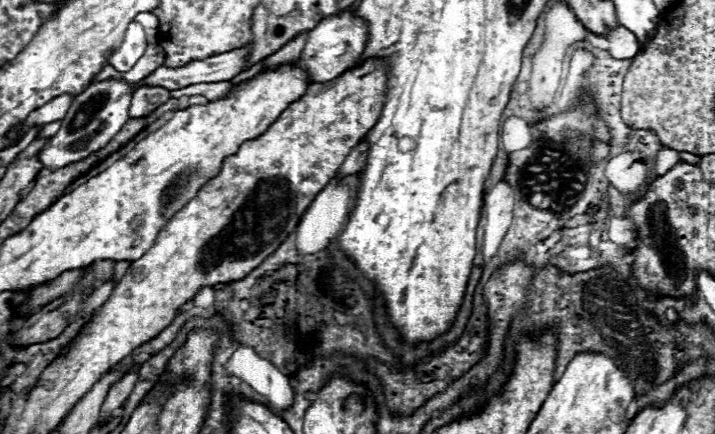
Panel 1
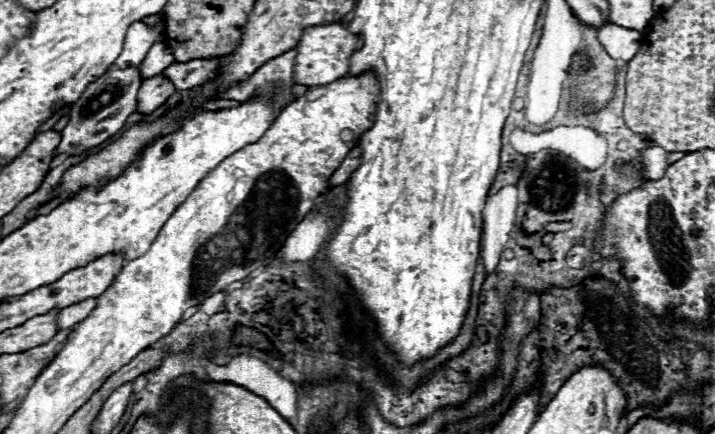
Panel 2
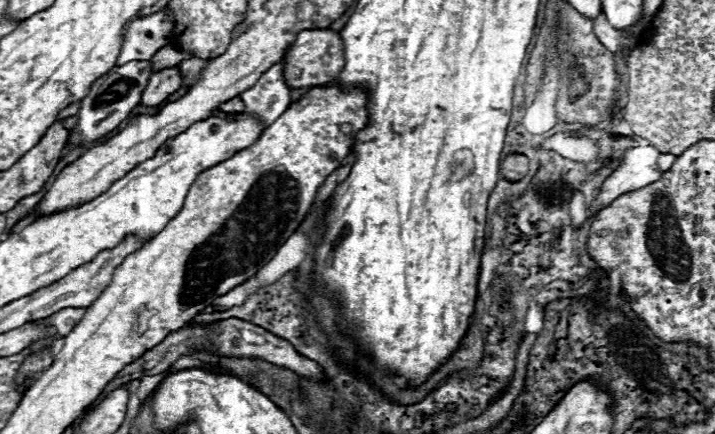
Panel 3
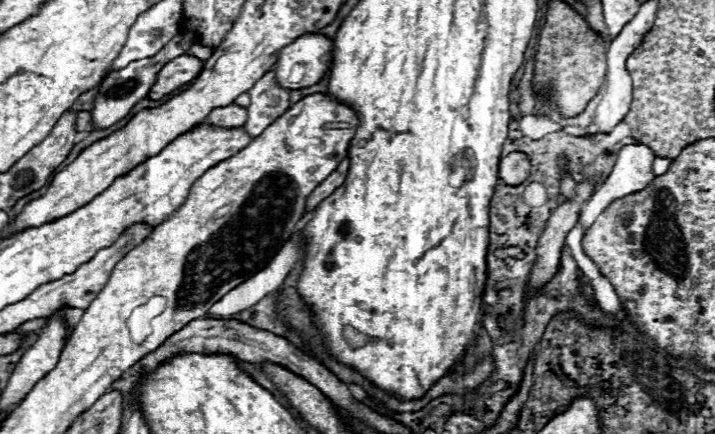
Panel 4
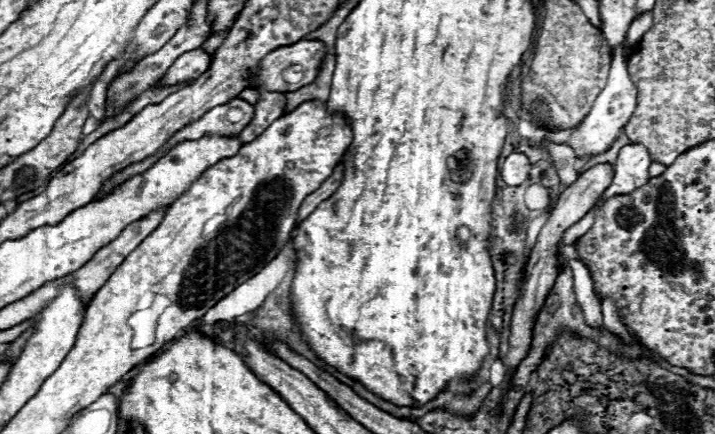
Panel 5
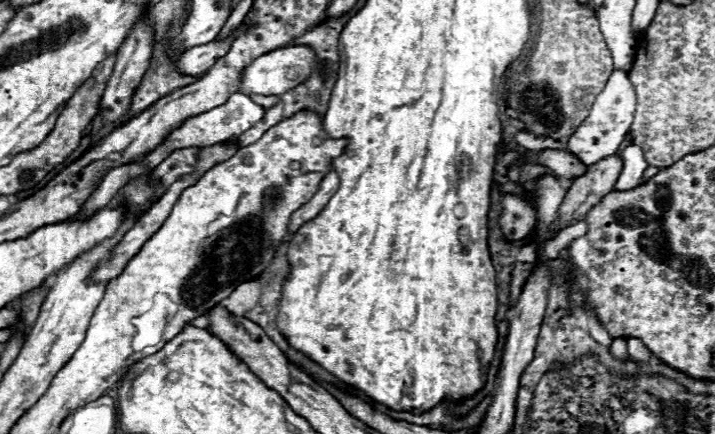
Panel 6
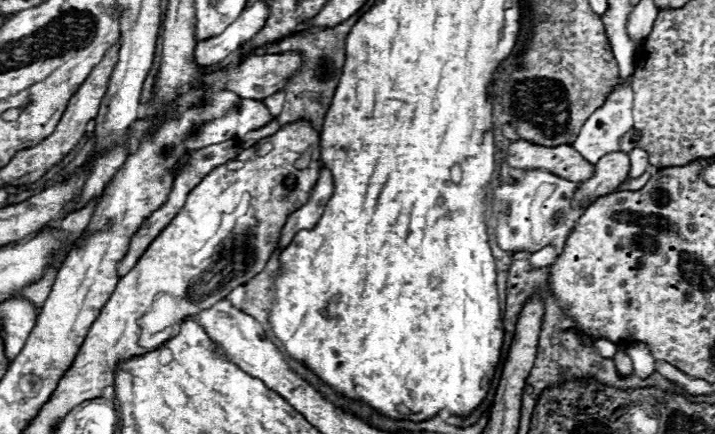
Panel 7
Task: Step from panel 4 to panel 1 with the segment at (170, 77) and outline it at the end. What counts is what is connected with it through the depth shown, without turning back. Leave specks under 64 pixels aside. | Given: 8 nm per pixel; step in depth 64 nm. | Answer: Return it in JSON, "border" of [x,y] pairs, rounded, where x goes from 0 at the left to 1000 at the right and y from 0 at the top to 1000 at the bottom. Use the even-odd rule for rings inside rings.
{"border":[[[199,194],[187,212],[187,240],[182,240],[182,272],[210,267],[221,244],[227,244],[238,226],[238,207],[227,198]]]}

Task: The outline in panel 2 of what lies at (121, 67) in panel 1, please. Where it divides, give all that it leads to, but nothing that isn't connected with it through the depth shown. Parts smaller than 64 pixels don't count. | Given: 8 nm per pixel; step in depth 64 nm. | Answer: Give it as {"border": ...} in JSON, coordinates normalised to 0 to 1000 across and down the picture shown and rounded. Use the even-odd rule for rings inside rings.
{"border":[[[201,51],[182,55],[176,74],[171,124],[162,136],[162,152],[176,157],[182,147],[199,147],[213,101],[227,97],[227,74],[229,74],[229,51],[218,55],[215,65],[210,65]]]}

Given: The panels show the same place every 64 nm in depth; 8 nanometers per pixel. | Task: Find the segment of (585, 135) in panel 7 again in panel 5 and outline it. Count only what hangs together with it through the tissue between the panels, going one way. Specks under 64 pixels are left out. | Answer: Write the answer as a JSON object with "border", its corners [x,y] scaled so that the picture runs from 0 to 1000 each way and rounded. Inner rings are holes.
{"border":[[[864,111],[856,124],[856,147],[853,147],[853,166],[850,166],[850,184],[848,184],[845,207],[836,217],[836,226],[828,240],[825,263],[797,309],[797,323],[792,332],[800,336],[806,359],[814,364],[814,369],[825,369],[834,355],[845,355],[862,327],[864,304],[878,286],[887,249],[890,249],[890,203],[887,203],[887,194],[881,184],[881,171],[876,161],[876,124]]]}

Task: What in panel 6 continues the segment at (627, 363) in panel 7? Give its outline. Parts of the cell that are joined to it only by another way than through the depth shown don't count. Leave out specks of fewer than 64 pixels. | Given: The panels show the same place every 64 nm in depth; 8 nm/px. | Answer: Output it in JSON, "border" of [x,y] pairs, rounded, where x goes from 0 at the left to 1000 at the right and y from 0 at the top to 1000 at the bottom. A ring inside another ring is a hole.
{"border":[[[859,779],[853,811],[856,811],[856,820],[859,820],[862,829],[876,834],[876,829],[878,829],[878,820],[876,820],[876,783],[873,783],[873,779]]]}

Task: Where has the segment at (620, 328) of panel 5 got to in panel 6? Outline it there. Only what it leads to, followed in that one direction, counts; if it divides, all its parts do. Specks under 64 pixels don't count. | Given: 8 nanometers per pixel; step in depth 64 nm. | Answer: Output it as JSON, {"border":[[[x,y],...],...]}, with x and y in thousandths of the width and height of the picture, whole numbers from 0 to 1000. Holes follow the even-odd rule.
{"border":[[[876,779],[878,820],[887,829],[887,834],[895,834],[895,839],[903,839],[912,820],[912,811],[892,783],[892,779]]]}

